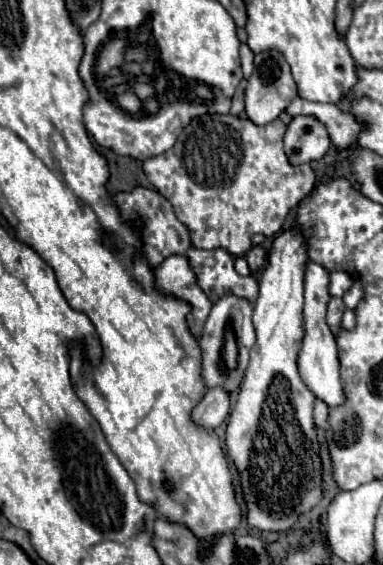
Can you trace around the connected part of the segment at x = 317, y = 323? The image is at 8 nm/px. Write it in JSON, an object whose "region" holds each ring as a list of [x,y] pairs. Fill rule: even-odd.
{"region":[[[313,261],[305,263],[305,307],[303,307],[303,337],[301,337],[301,349],[297,355],[297,371],[307,385],[315,393],[315,397],[323,399],[329,407],[341,405],[345,401],[343,397],[343,385],[339,377],[339,359],[337,359],[337,345],[335,337],[325,323],[327,303],[331,299],[329,295],[329,271]]]}

